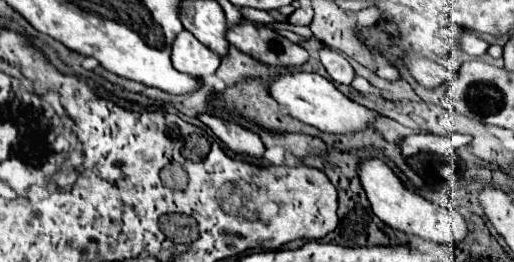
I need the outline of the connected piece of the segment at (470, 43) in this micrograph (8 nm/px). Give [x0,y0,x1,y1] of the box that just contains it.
[458,29,488,57]

